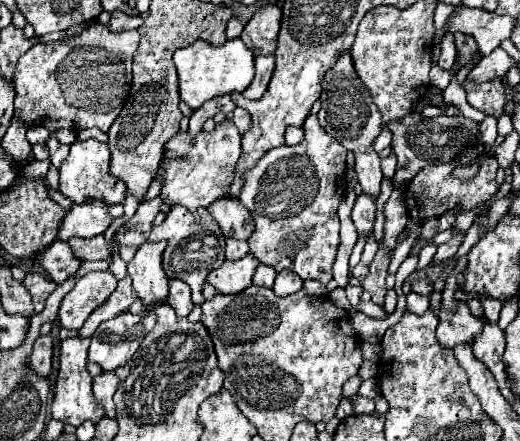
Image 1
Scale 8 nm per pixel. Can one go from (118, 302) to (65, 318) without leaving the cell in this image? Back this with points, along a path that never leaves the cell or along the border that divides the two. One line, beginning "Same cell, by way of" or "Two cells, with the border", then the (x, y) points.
Two cells, with the border (78, 331), (84, 326), (92, 312), (95, 312), (102, 304), (107, 303), (112, 292), (116, 290), (119, 281)

